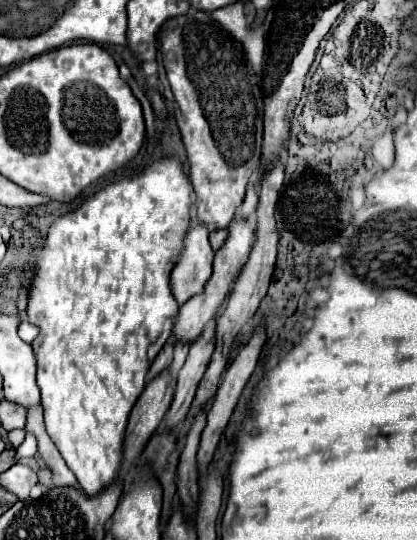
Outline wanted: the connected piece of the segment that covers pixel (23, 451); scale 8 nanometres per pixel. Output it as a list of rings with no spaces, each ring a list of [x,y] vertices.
[[[27,433],[23,445],[17,449],[17,457],[33,457],[37,453],[37,441],[31,433]]]

